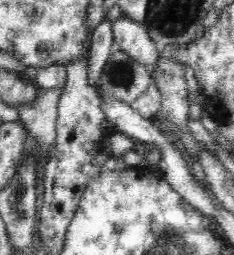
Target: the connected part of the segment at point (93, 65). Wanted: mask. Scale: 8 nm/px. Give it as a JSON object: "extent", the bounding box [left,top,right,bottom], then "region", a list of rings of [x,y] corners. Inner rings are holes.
{"extent":[87,19,114,87],"region":[[[103,19],[93,29],[90,49],[87,55],[87,80],[89,80],[91,86],[97,87],[99,85],[103,67],[107,65],[107,61],[109,61],[109,57],[111,57],[114,51],[114,45],[112,22],[109,19]]]}

